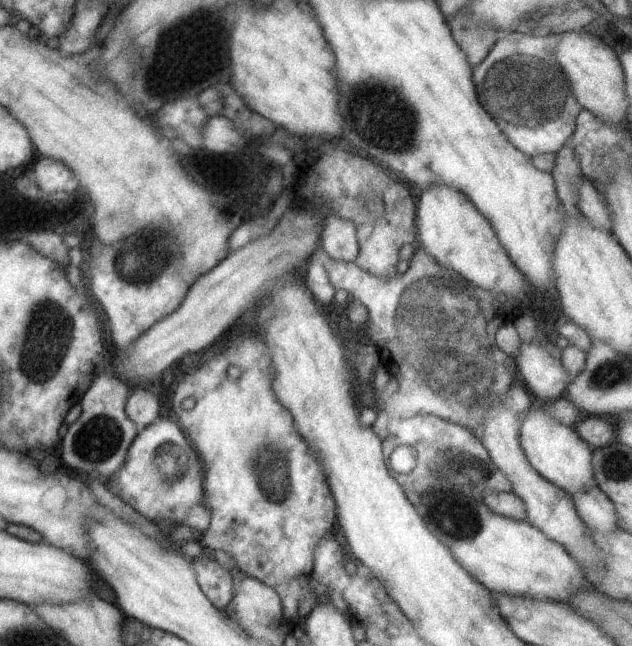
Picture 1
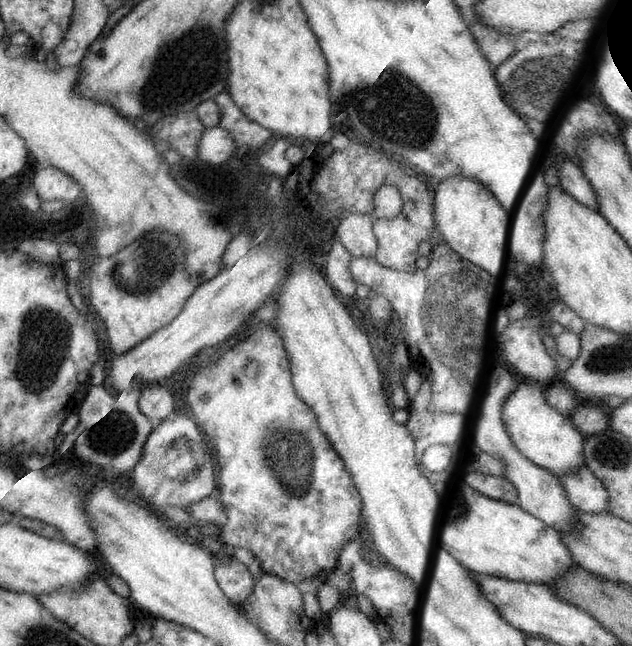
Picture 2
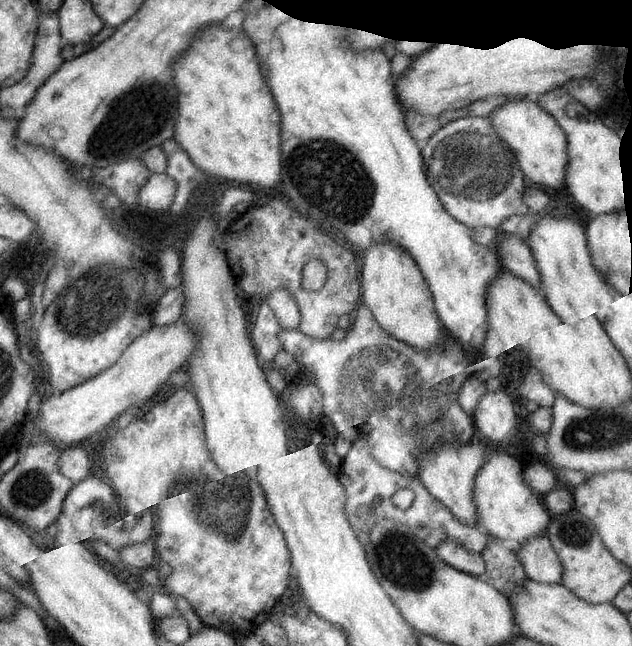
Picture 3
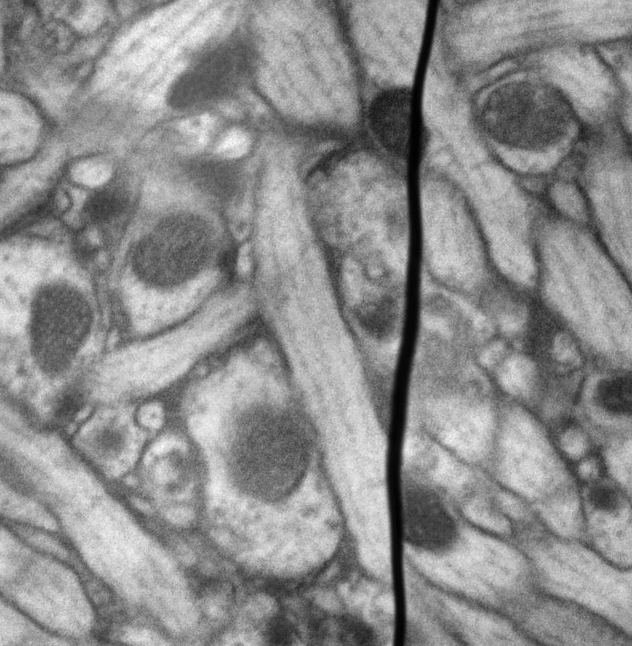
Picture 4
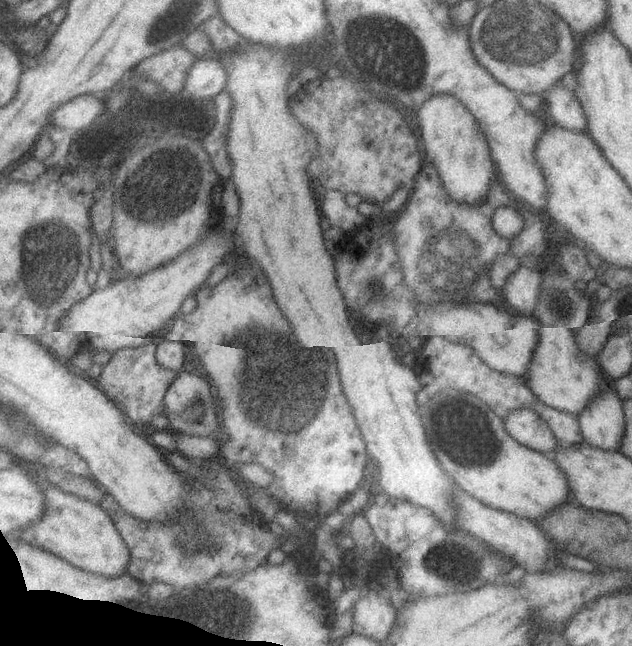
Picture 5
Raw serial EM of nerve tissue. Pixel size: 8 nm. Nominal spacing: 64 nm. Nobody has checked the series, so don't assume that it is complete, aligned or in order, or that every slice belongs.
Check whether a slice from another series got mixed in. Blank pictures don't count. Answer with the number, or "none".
none

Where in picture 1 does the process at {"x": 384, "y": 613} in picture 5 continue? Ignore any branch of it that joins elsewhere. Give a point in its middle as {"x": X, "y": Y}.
{"x": 328, "y": 631}

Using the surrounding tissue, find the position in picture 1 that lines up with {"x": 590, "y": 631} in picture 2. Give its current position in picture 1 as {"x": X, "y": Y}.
{"x": 592, "y": 642}

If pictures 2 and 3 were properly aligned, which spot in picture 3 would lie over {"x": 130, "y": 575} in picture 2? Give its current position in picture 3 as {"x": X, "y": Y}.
{"x": 68, "y": 619}

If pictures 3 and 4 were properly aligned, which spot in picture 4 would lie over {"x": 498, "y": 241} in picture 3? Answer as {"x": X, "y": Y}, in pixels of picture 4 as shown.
{"x": 554, "y": 191}

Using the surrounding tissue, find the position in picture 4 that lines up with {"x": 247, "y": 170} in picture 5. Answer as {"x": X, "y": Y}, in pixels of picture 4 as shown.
{"x": 263, "y": 237}

